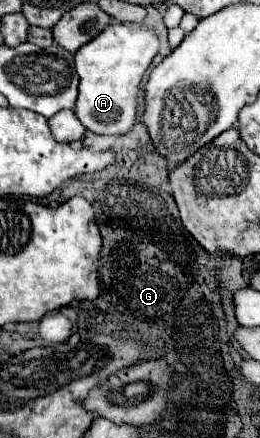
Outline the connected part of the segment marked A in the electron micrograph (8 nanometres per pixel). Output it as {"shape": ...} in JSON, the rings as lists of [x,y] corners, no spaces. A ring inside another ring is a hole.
{"shape":[[[110,23],[100,37],[76,51],[76,73],[80,75],[76,115],[88,131],[122,135],[132,129],[138,113],[138,87],[158,49],[160,41],[156,31],[144,23]]]}

